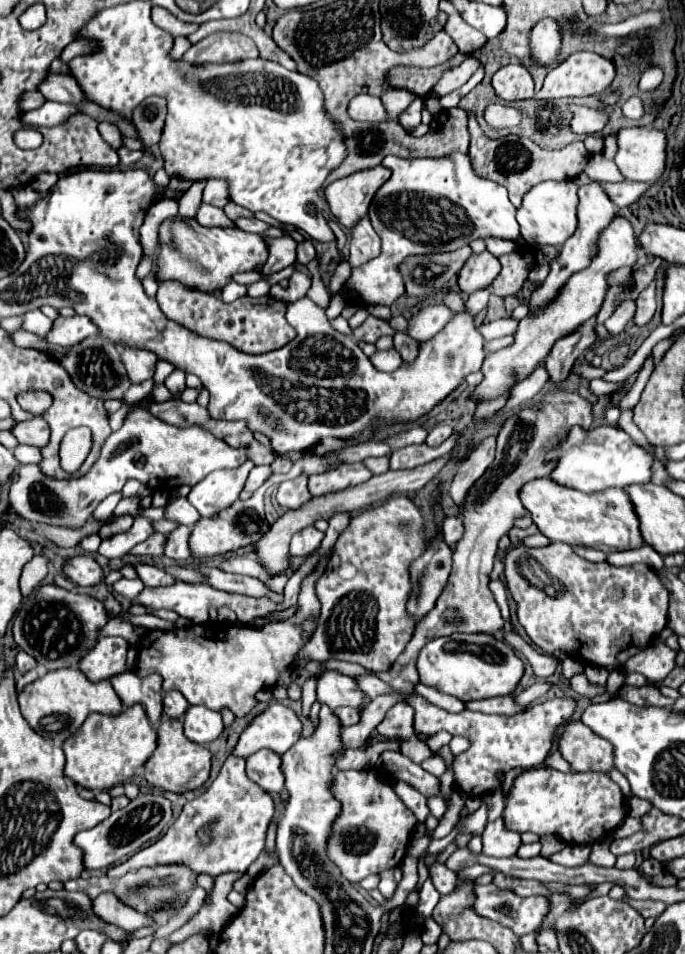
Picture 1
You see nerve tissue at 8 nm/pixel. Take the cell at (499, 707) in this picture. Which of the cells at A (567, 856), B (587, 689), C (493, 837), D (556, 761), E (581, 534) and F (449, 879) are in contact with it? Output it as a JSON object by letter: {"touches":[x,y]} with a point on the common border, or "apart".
{"A":"apart","B":"apart","C":"apart","D":"apart","E":"apart","F":"apart"}

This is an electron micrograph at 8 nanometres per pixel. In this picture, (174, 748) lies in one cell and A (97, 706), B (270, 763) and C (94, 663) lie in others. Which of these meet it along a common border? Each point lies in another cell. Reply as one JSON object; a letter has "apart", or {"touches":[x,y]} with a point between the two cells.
{"A":"apart","B":"apart","C":"apart"}

